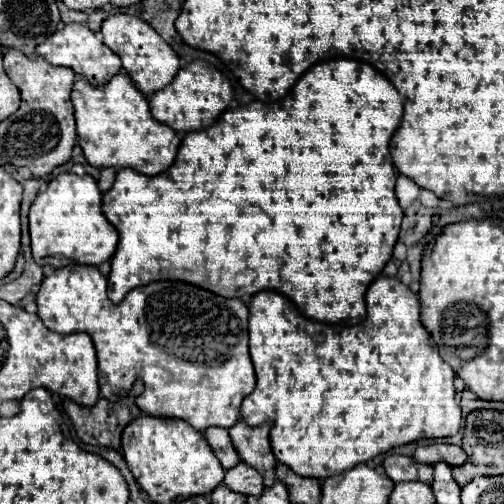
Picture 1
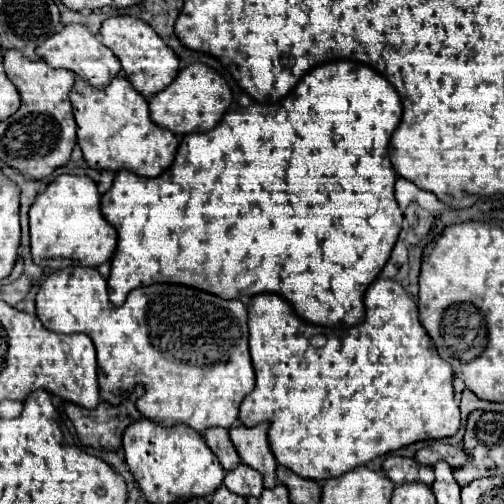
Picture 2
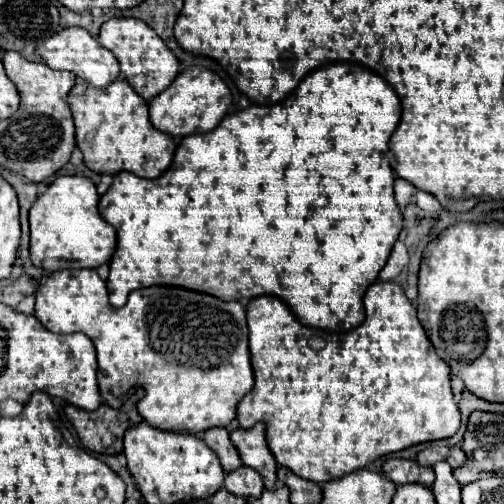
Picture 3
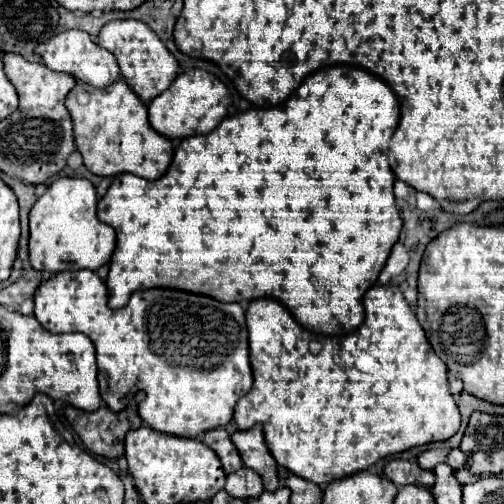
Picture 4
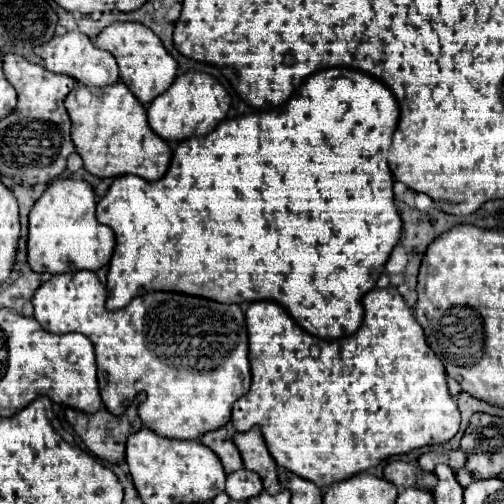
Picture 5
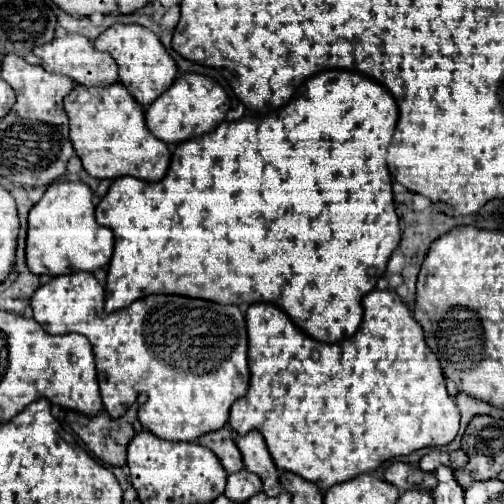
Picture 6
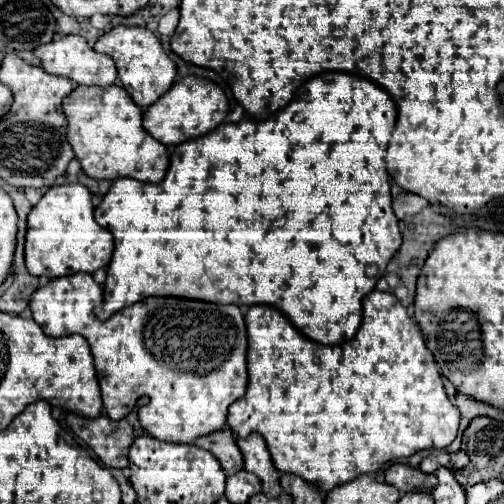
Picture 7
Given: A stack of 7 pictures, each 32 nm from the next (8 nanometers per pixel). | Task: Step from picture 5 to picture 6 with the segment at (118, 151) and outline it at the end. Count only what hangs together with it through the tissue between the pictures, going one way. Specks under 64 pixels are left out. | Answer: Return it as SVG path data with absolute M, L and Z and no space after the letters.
M124 84L106 88L76 86L64 98L64 110L70 120L70 142L90 176L98 180L134 176L146 182L164 178L170 164L170 148L146 128L142 106L128 96Z

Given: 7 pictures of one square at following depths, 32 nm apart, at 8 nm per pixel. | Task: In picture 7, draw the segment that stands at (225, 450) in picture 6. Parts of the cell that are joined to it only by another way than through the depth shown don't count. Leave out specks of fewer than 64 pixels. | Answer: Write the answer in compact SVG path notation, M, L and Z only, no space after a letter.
M222 428L218 432L202 436L194 444L198 448L204 448L204 450L212 452L212 456L220 462L222 470L226 470L228 474L234 474L234 472L244 468L242 454L240 454L238 444L236 444L236 436L230 428Z

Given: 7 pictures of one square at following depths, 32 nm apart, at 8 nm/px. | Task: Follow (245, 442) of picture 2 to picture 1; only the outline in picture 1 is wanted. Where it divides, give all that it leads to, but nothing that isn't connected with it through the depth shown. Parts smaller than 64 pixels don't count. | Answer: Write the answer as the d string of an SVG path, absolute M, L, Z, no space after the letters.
M242 420L230 428L230 438L240 454L242 462L248 466L256 468L264 476L264 484L272 486L276 482L274 468L276 468L276 458L270 448L270 426L246 426Z

